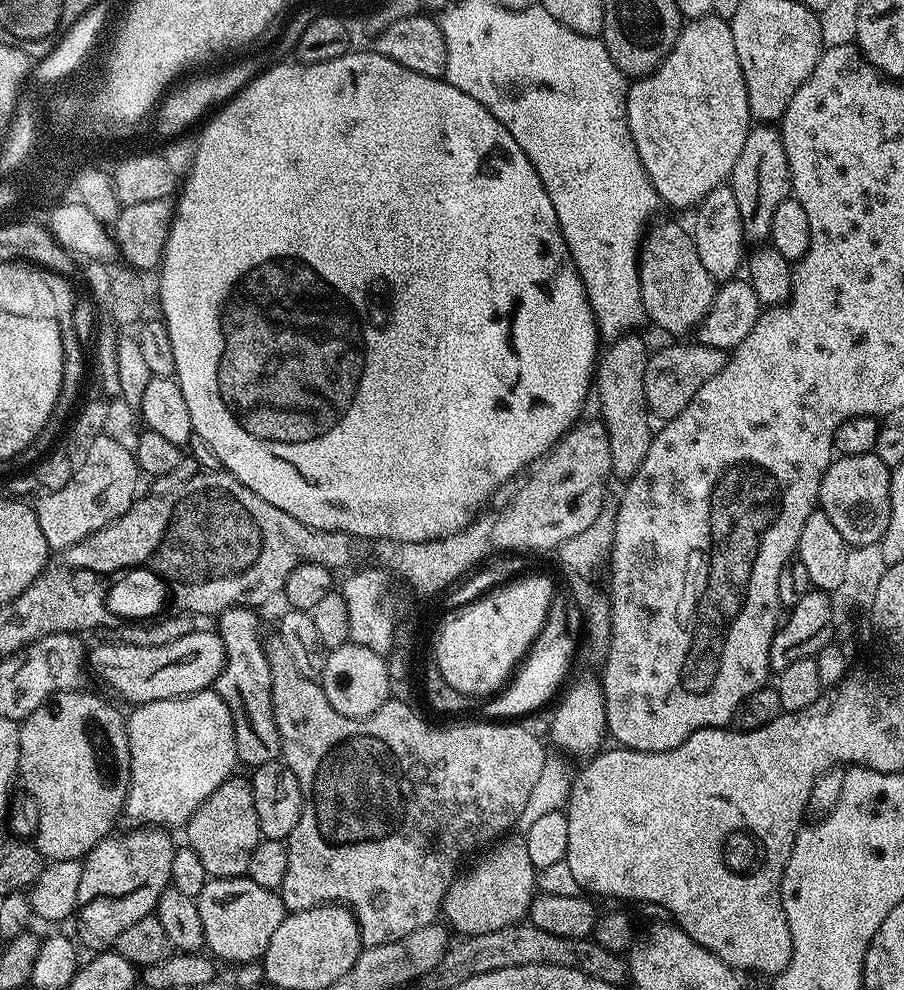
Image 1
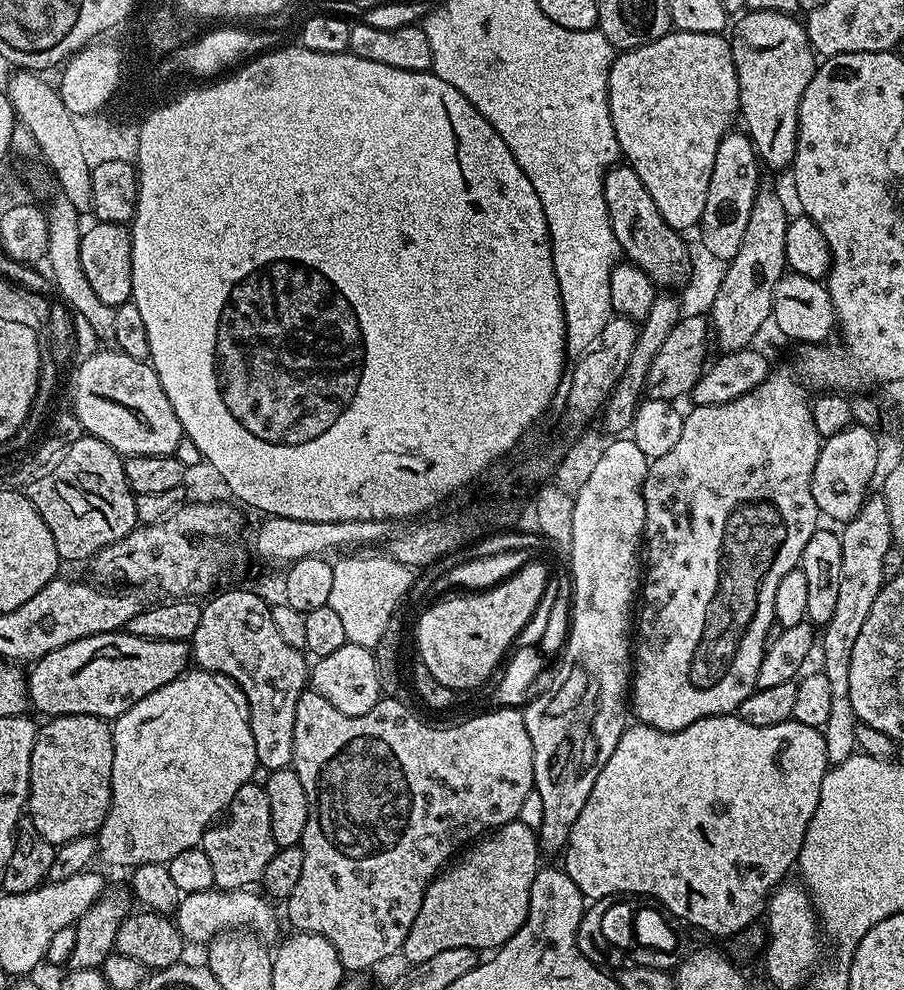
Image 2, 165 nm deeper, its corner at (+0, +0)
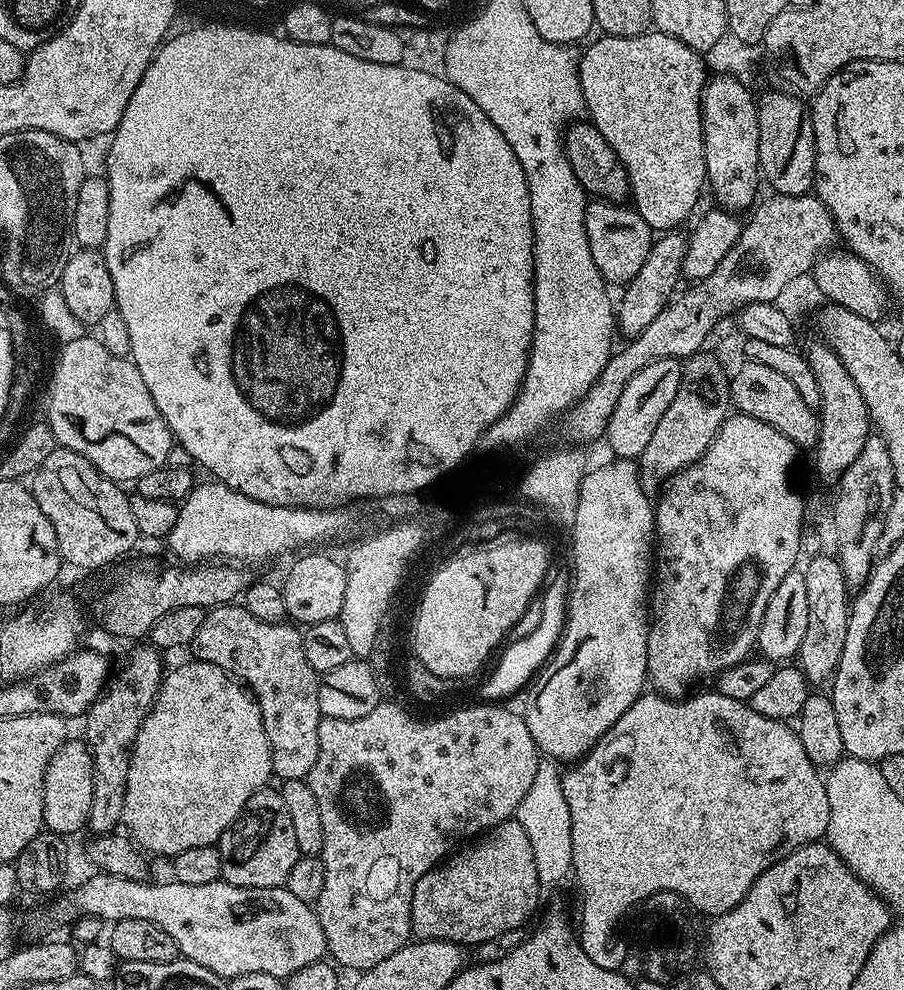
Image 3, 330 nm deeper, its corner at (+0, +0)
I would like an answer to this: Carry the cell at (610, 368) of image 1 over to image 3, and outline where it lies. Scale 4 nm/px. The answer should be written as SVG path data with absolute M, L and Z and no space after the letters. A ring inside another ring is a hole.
M592 198L586 206L586 238L590 242L594 266L598 266L605 284L623 286L632 281L638 270L642 270L646 254L650 254L652 249L654 230L645 222L642 214L636 212L635 207L624 202Z

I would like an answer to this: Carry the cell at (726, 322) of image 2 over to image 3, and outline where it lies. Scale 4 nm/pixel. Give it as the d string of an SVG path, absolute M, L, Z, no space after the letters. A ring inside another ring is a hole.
M697 354L683 365L678 394L674 394L674 402L670 402L666 414L662 414L662 419L658 422L658 427L654 429L650 442L646 442L646 450L642 450L642 454L638 457L640 481L645 492L649 494L659 493L672 479L675 472L681 472L683 468L693 464L711 446L712 439L730 415L729 373L727 371L724 373L723 366L714 357L704 355Z

